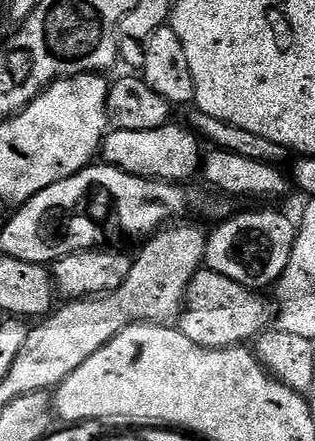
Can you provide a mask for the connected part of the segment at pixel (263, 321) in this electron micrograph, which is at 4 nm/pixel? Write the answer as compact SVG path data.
M209 267L203 268L192 279L190 292L185 298L184 312L180 317L182 334L202 349L245 346L271 324L272 309L271 306L270 309L266 306L262 297L265 296L261 292L244 287L219 273L213 273Z

